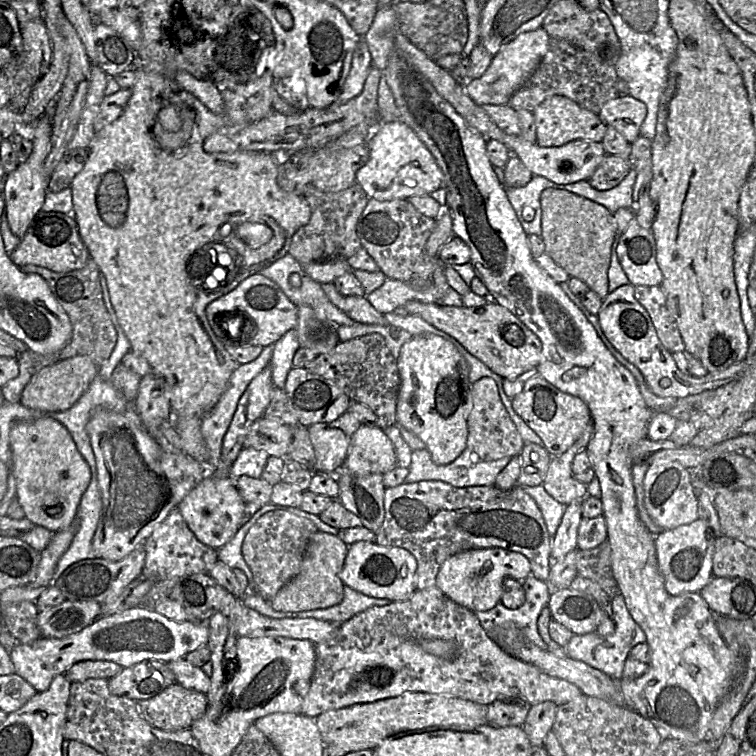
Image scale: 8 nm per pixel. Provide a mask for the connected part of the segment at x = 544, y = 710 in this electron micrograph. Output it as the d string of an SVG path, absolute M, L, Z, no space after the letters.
M552 701L530 706L522 728L533 748L544 747L544 740L552 730L556 710L557 705Z

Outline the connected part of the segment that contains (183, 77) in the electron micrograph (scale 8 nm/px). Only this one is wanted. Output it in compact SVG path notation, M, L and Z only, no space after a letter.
M178 71L173 75L173 80L179 87L198 98L215 114L224 112L223 98L218 88L209 79L197 79L186 71Z

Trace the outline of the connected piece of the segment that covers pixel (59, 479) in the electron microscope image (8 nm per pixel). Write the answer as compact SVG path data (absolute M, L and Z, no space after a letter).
M43 417L20 421L9 435L12 453L11 473L16 480L16 497L25 517L34 525L53 533L73 524L80 499L90 482L91 470L67 430L59 421Z

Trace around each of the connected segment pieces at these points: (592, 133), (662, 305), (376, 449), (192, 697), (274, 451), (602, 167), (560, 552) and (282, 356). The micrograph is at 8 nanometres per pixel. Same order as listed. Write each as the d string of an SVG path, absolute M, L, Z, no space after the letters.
M561 95L545 99L533 111L536 125L536 143L542 147L562 146L574 140L589 140L601 142L607 126L599 114L577 104L575 101Z
M636 286L635 297L647 310L663 346L671 353L685 352L685 344L677 322L667 306L660 286Z
M361 424L352 436L343 467L359 475L385 474L397 467L394 446L384 430Z
M178 683L151 698L136 702L142 717L152 726L165 731L189 729L207 708L205 693Z
M262 416L252 424L243 447L264 450L269 456L286 459L291 442L292 428L289 425Z
M606 155L588 181L597 190L610 190L620 184L631 169L629 159Z
M576 500L566 506L562 521L552 538L552 561L564 558L577 549L577 537L582 520L583 500Z
M291 329L274 344L273 356L270 362L273 386L284 389L290 369L293 367L293 357L300 347L295 329Z

